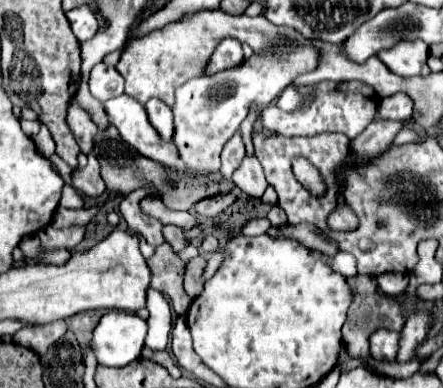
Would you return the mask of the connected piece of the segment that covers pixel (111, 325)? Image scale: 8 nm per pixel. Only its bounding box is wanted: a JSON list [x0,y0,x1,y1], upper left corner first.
[91,311,147,367]

